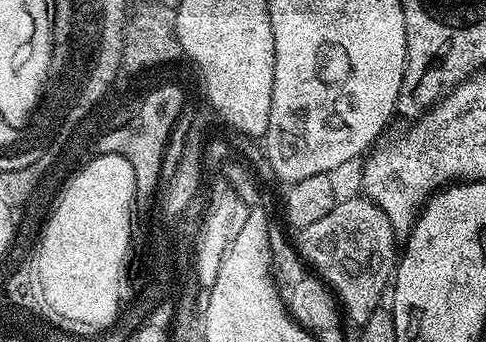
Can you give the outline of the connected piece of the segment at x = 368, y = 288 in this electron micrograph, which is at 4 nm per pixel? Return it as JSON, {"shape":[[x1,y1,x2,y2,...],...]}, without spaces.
{"shape":[[340,199,333,206,333,210,325,214,325,218,298,229,297,236,299,236,297,249,303,263,334,293,346,319,351,319,355,326,361,326,369,318,369,314,373,314,373,310,380,307,382,300,379,299,382,298,383,291,385,291,384,296,388,291,389,281,397,264,397,244,395,248,397,237,389,218,385,218,383,211,372,200]]}

